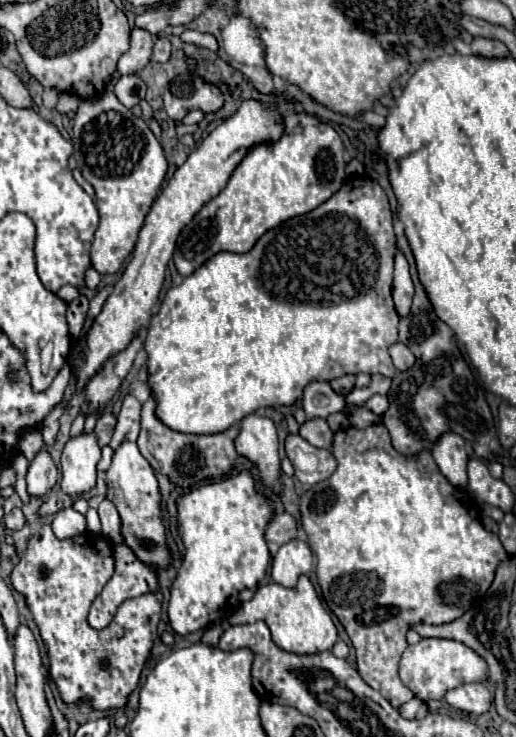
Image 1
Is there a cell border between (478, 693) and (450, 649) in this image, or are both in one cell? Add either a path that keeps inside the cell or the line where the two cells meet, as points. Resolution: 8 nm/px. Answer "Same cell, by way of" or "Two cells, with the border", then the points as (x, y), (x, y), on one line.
Two cells, with the border (443, 701), (448, 690), (462, 686), (462, 684), (476, 682), (488, 684)

